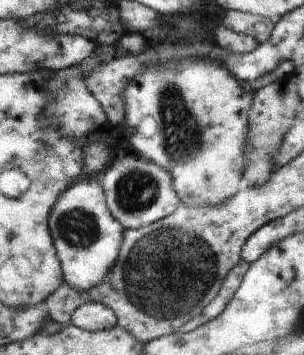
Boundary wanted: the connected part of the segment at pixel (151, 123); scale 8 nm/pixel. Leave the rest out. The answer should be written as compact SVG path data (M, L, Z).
M187 58L187 60L171 60L169 64L149 64L139 74L129 80L127 88L123 88L123 122L127 132L127 142L131 142L129 150L155 162L171 174L171 181L180 203L187 206L205 206L205 204L223 204L227 198L239 191L239 181L246 170L246 139L248 136L248 117L251 111L255 93L249 82L234 78L220 63L205 61L201 58Z

